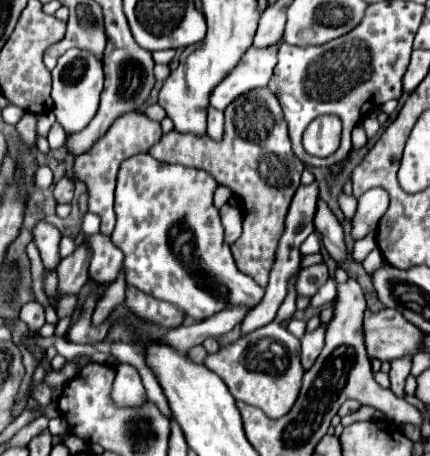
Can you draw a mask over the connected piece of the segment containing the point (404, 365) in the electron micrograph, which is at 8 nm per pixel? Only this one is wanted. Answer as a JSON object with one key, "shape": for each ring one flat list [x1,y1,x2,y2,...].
{"shape":[[412,354,408,356,400,356,396,360,390,360,390,382,392,382,392,392,396,396,404,396,404,380,410,374,412,368]]}

